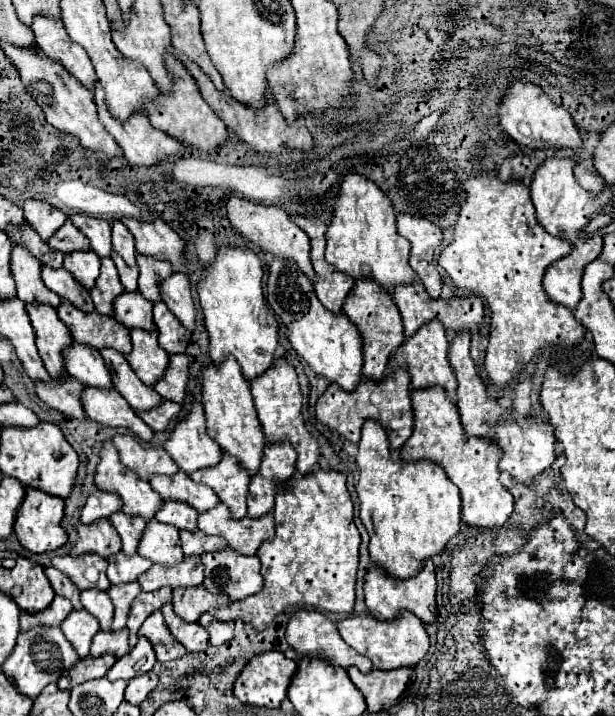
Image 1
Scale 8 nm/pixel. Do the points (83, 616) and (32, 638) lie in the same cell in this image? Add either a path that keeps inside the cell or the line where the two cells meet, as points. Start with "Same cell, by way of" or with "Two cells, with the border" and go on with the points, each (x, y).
Two cells, with the border (60, 626), (63, 635), (65, 635), (65, 637), (69, 640), (69, 643), (73, 646), (73, 649), (77, 651), (78, 656), (80, 658)

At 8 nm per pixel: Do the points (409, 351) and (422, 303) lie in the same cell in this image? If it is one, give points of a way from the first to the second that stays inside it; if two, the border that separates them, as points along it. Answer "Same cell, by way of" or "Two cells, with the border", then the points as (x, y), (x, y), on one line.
Two cells, with the border (406, 337), (412, 337), (423, 325), (426, 325), (427, 323), (429, 323), (429, 321), (432, 320), (439, 320), (445, 326), (447, 332)

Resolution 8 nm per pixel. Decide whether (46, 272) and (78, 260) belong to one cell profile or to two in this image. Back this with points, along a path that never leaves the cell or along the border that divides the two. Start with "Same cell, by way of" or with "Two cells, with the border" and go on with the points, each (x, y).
Two cells, with the border (63, 266), (75, 276), (75, 279), (85, 289), (89, 290)

